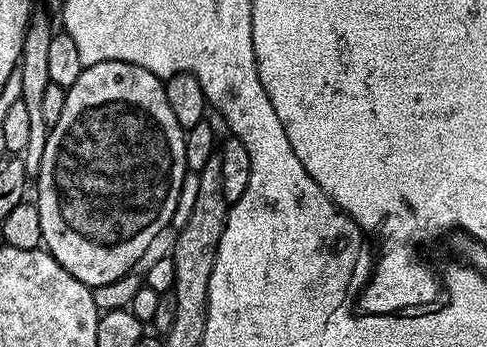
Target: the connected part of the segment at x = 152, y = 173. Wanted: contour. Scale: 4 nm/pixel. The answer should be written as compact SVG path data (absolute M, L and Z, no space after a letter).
M104 61L82 68L79 79L71 88L65 90L63 115L59 115L59 123L55 123L49 130L49 138L43 149L43 163L39 167L39 175L35 178L37 197L35 204L39 211L39 223L43 226L44 248L69 272L79 279L79 283L90 287L97 285L113 285L149 248L153 240L166 228L170 228L175 215L175 203L179 203L179 191L183 187L186 175L185 168L185 135L186 130L179 127L179 119L171 112L171 103L167 103L165 86L162 78L151 71L126 61Z

